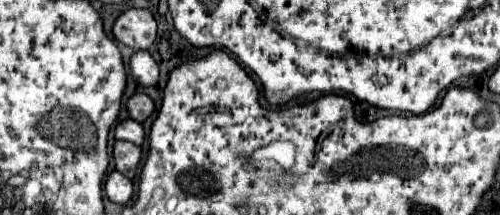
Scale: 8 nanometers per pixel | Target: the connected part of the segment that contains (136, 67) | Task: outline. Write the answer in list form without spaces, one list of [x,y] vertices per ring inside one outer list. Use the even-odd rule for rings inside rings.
[[[136,51],[130,57],[130,71],[132,77],[140,83],[140,85],[156,85],[158,81],[158,63],[154,63],[152,55],[148,51]]]

